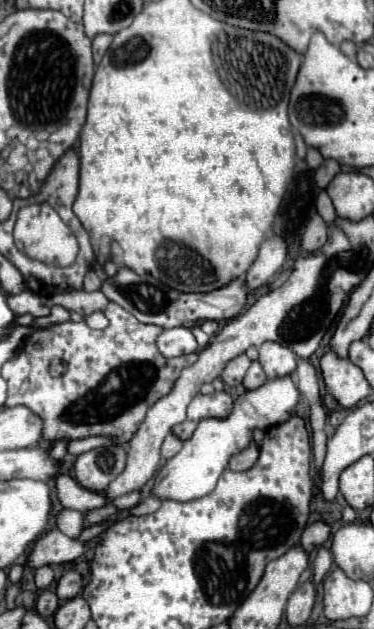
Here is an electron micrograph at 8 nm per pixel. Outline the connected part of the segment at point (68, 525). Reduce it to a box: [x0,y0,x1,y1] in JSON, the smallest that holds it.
[56,510,84,538]

